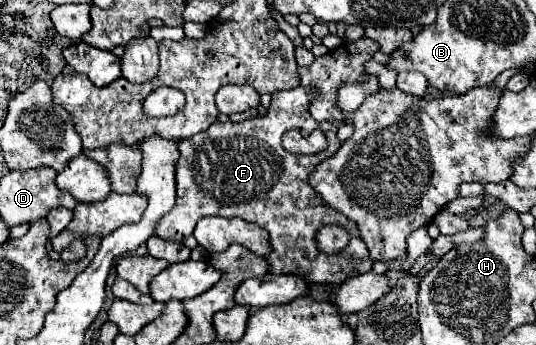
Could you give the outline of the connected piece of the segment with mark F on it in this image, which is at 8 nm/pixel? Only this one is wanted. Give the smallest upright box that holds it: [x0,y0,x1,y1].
[156,88,374,284]

